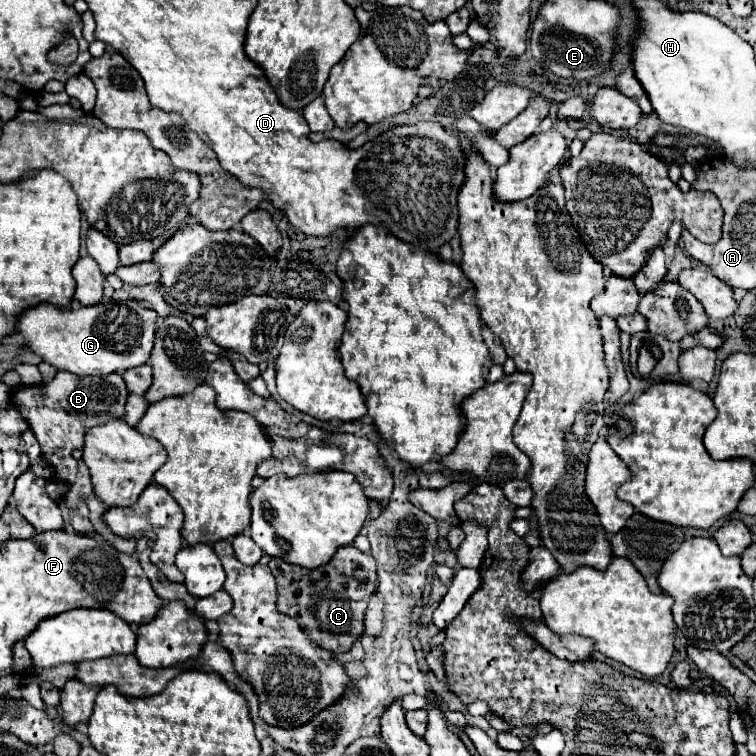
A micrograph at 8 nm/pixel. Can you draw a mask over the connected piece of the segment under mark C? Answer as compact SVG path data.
M342 546L326 566L316 570L288 564L280 558L272 558L268 566L278 584L276 608L294 618L318 646L334 654L348 652L362 636L368 600L376 592L378 574L374 558L354 546Z

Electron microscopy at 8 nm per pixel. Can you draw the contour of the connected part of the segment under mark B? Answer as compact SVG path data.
M58 372L52 382L40 386L18 386L14 388L12 402L18 406L32 432L42 446L42 458L52 466L54 476L68 484L64 496L70 508L76 508L84 496L92 496L92 480L84 460L72 458L72 450L84 446L84 436L90 428L110 422L112 418L124 416L124 404L128 398L128 388L120 374L108 376L76 376L68 372Z

